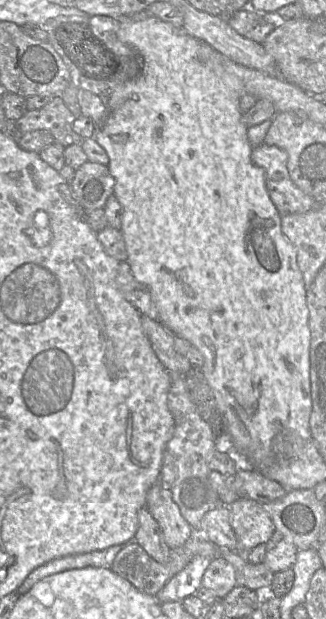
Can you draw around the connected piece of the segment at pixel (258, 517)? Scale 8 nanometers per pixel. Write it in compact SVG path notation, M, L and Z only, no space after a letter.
M239 497L228 508L230 523L238 541L238 552L247 553L260 544L266 544L276 532L262 504Z

